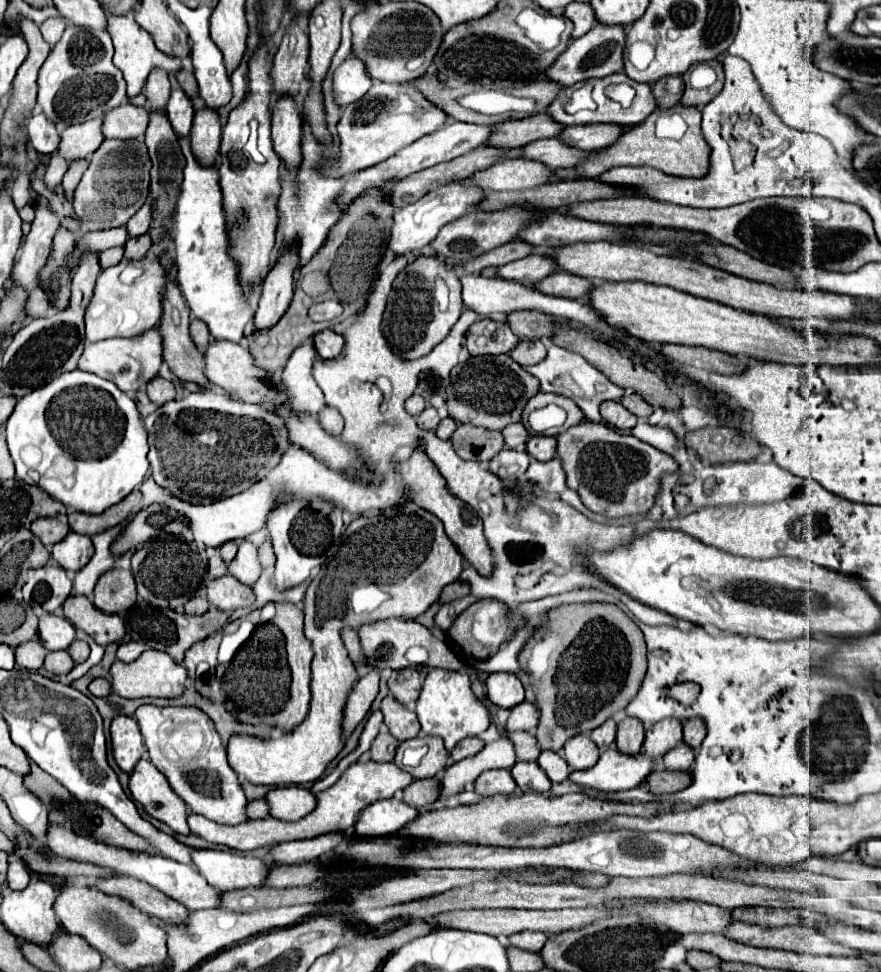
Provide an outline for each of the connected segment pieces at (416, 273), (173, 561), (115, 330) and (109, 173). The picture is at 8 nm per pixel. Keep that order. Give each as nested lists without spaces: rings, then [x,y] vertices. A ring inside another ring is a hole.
[[[417,256],[417,260],[409,264],[393,282],[381,330],[393,354],[405,360],[417,360],[429,354],[429,350],[433,350],[433,346],[449,334],[461,312],[461,282],[455,270],[439,262],[435,256]]]
[[[161,534],[133,552],[131,570],[137,582],[137,592],[147,604],[153,608],[179,608],[201,588],[207,572],[207,556],[179,536]]]
[[[143,256],[137,260],[123,258],[119,264],[101,270],[95,282],[93,298],[85,308],[85,332],[89,342],[105,338],[131,338],[149,330],[161,320],[163,314],[163,290],[167,286],[169,270],[161,264],[159,256]],[[123,278],[135,278],[131,284]]]
[[[143,138],[133,140],[105,140],[93,154],[89,168],[85,170],[75,194],[75,214],[83,222],[85,230],[109,230],[123,226],[145,204],[149,194],[149,170],[151,160]]]

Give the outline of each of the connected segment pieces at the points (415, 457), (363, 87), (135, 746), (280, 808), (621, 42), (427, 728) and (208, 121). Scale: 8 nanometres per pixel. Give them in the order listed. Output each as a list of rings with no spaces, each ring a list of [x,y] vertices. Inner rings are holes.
[[[417,450],[417,452],[411,454],[411,460],[403,462],[403,464],[397,464],[397,468],[399,468],[399,472],[401,472],[403,480],[405,480],[409,500],[419,504],[427,512],[435,514],[443,522],[447,536],[455,542],[455,546],[457,546],[459,554],[465,558],[465,562],[469,562],[481,576],[487,576],[489,572],[493,572],[493,554],[491,554],[491,548],[489,548],[489,544],[487,544],[487,540],[483,536],[483,526],[481,526],[479,516],[473,512],[471,506],[467,506],[465,502],[455,498],[447,490],[445,480],[441,478],[441,474],[433,466],[433,462],[421,450]]]
[[[349,56],[333,74],[333,96],[339,106],[347,106],[365,96],[371,88],[371,80],[359,58]]]
[[[117,716],[111,722],[111,742],[115,762],[123,772],[131,772],[139,758],[145,754],[145,744],[137,722],[131,716]]]
[[[301,786],[275,788],[267,794],[267,802],[271,808],[271,816],[279,820],[301,820],[309,812],[313,812],[317,798],[311,790]]]
[[[595,24],[585,36],[571,40],[567,50],[545,70],[547,80],[565,86],[573,86],[575,82],[583,82],[589,78],[605,78],[615,72],[623,72],[623,48],[625,48],[625,34],[621,26],[603,26]]]
[[[433,668],[425,682],[423,682],[423,690],[421,696],[417,700],[417,708],[415,708],[419,722],[421,722],[421,730],[429,736],[439,736],[445,742],[447,750],[453,750],[457,742],[461,742],[467,736],[479,736],[481,732],[485,732],[491,724],[489,720],[489,710],[487,706],[473,694],[471,690],[471,680],[465,672],[451,672],[451,670],[437,670]]]
[[[197,108],[193,116],[193,128],[189,132],[193,154],[201,164],[215,164],[221,142],[219,114],[211,108]]]

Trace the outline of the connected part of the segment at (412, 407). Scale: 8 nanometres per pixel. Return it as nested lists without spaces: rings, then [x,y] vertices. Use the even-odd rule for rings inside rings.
[[[413,394],[411,398],[407,398],[405,408],[407,408],[407,412],[409,412],[411,416],[417,416],[417,414],[421,414],[421,412],[427,408],[427,402],[425,402],[419,394]]]

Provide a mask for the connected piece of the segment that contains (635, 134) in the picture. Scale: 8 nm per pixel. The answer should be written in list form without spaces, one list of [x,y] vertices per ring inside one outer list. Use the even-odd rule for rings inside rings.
[[[677,104],[671,112],[677,112],[687,122],[687,132],[679,140],[665,140],[655,136],[655,120],[661,114],[661,110],[655,110],[647,120],[641,124],[625,130],[617,142],[613,142],[607,148],[601,148],[593,154],[589,154],[581,164],[573,166],[573,176],[577,178],[599,178],[603,170],[615,168],[615,166],[651,166],[665,174],[673,176],[689,176],[689,178],[703,178],[709,172],[709,144],[701,134],[701,112],[697,108],[683,108]]]

